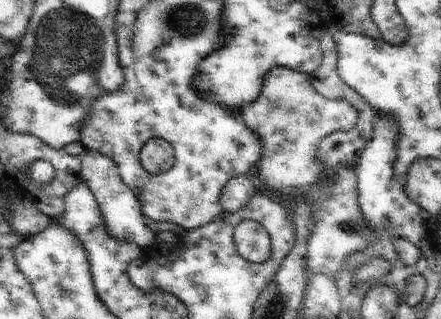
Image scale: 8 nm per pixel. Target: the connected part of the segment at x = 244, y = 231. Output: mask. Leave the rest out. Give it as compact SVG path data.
M253 220L240 221L234 229L236 250L242 258L253 263L261 263L270 254L270 235L260 223Z

